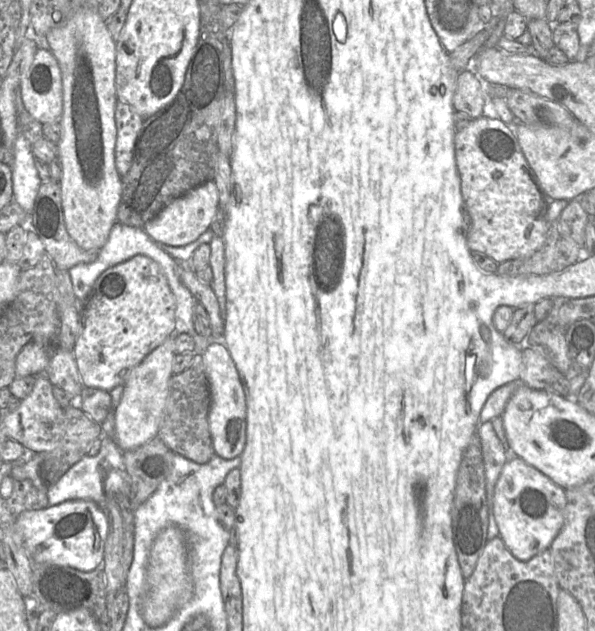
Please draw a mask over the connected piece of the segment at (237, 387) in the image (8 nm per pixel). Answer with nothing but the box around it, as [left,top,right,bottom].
[203,341,247,460]

